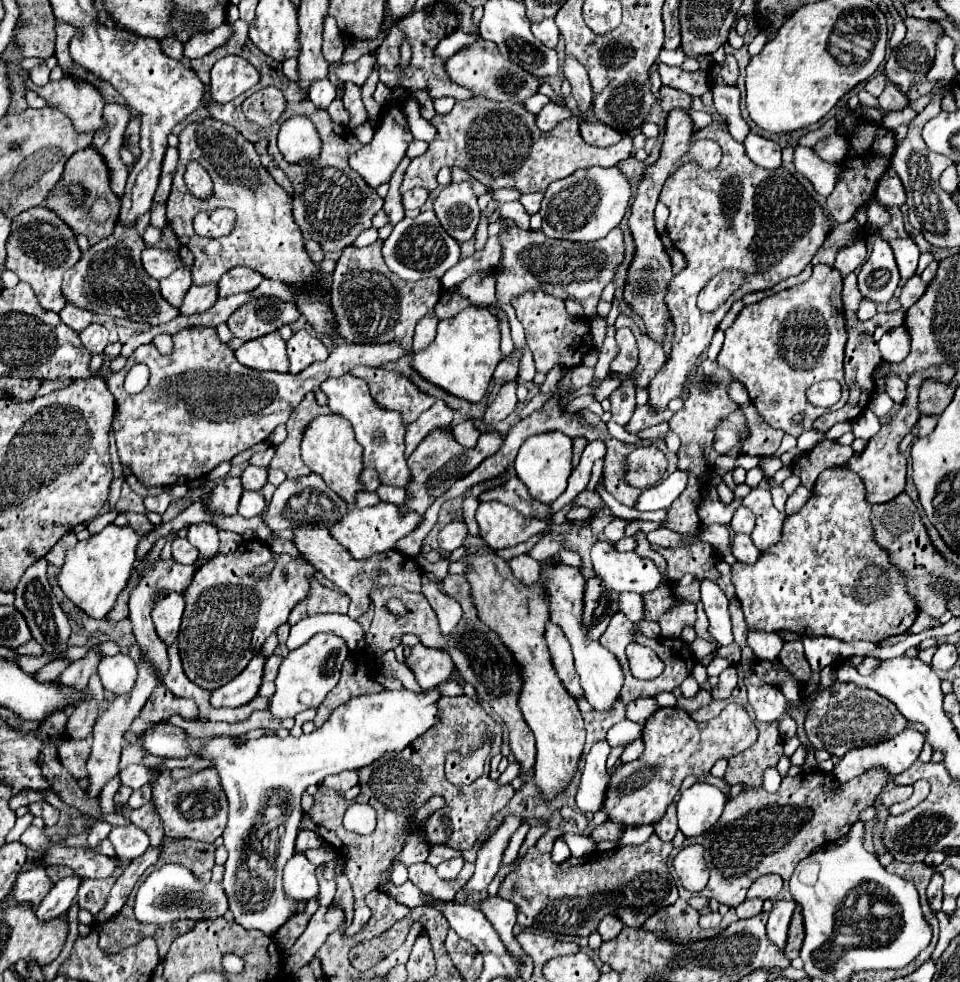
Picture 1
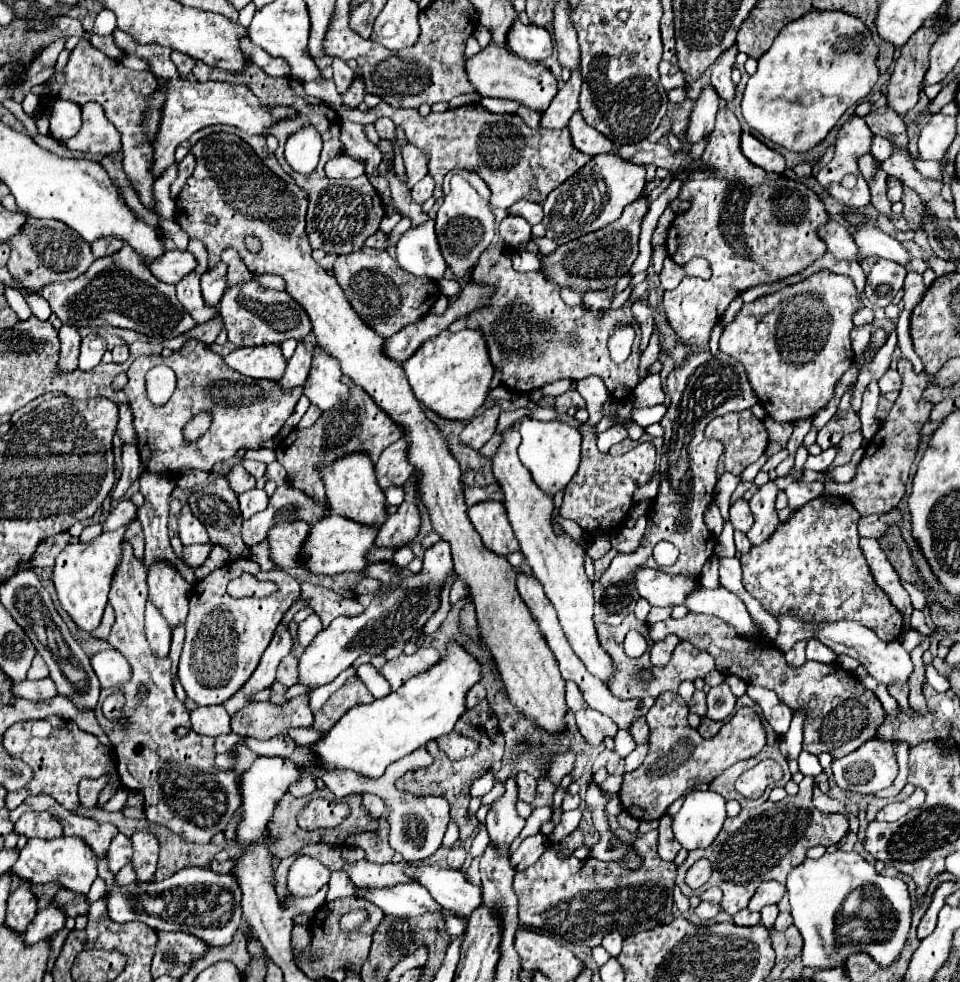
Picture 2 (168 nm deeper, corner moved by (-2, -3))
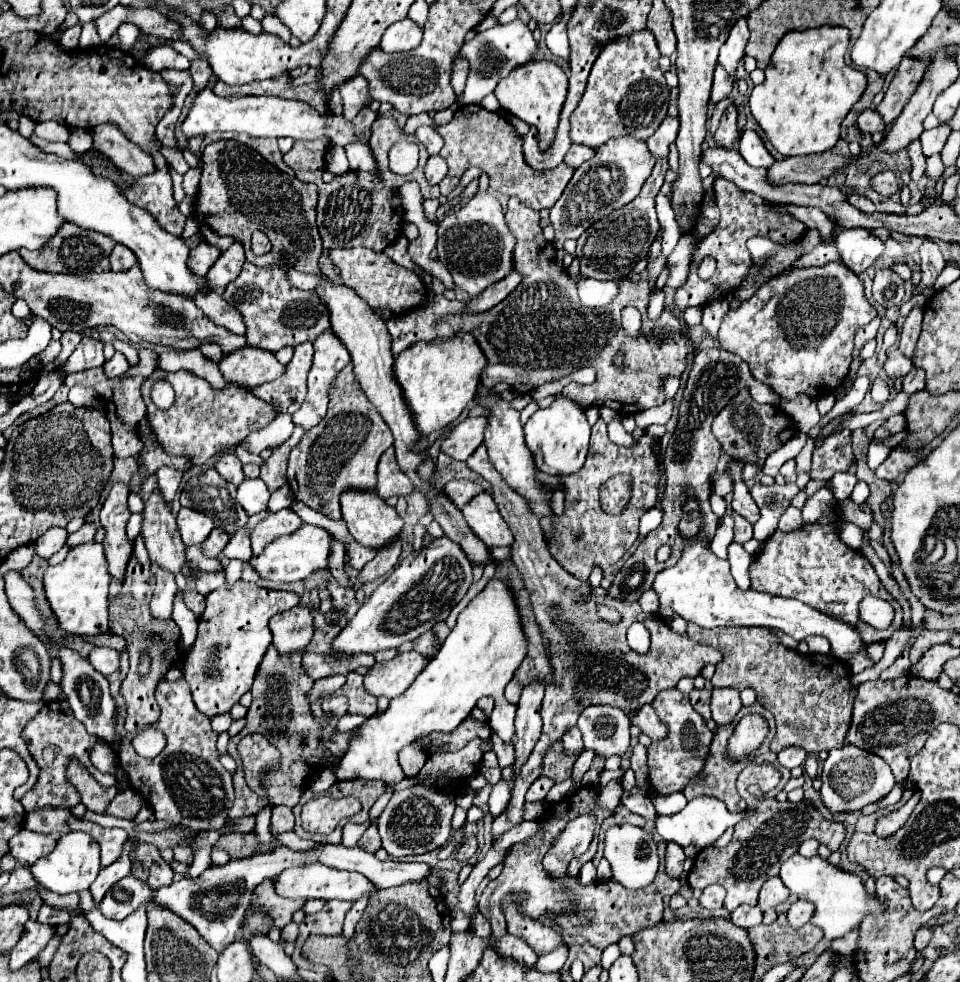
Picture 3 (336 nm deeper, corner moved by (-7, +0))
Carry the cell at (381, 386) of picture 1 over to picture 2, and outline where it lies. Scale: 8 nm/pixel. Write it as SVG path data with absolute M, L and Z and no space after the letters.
M347 375L345 385L351 393L351 399L345 403L345 407L333 407L329 411L323 411L313 427L293 429L289 437L285 437L277 447L277 461L285 467L289 485L297 487L305 495L311 495L313 499L323 499L323 503L327 503L327 497L319 467L327 467L335 463L335 459L341 459L343 455L351 455L355 451L365 451L375 463L381 451L403 435L401 427L395 425L387 413L379 411L375 401L369 399L369 395L361 387L357 387Z

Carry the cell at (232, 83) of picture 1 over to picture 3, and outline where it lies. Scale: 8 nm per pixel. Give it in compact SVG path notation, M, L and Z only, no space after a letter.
M204 88L196 94L190 112L186 120L182 122L182 132L184 136L206 136L218 130L234 130L234 132L246 132L248 136L256 138L280 138L280 136L290 136L294 140L316 140L320 136L328 136L332 144L346 146L350 144L358 134L364 140L368 140L368 132L372 122L376 120L376 112L370 110L370 106L362 106L358 116L350 121L339 115L322 116L316 110L312 110L310 104L298 102L298 100L284 100L276 96L230 96L230 98L220 98L212 92L212 88Z

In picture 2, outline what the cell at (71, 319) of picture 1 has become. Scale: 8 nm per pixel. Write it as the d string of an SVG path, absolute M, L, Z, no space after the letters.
M63 325L59 331L59 341L61 341L61 351L59 351L59 363L57 371L59 373L69 373L71 369L77 369L77 357L79 357L79 331L77 327Z

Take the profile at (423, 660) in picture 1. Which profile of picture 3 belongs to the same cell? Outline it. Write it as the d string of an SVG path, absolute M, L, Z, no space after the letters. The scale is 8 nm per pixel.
M416 650L402 652L388 662L374 664L364 676L364 686L374 696L394 698L402 694L408 688L408 684L412 684L412 680L422 672L426 664L428 656L424 654Z

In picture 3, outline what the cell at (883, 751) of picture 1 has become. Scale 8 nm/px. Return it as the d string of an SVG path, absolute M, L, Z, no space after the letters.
M846 744L844 748L830 750L826 762L824 762L824 772L822 772L822 802L834 810L834 812L852 812L852 810L862 810L866 804L876 802L884 798L892 788L896 780L892 770L880 756L874 756L872 752L866 752L858 746Z

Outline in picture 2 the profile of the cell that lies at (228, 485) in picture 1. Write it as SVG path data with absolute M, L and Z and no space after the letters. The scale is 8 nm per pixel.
M217 477L215 481L207 483L205 487L201 489L193 489L187 497L187 503L193 511L193 515L205 525L205 529L209 531L209 537L211 537L211 543L213 545L221 545L221 547L227 547L229 555L231 555L231 561L235 559L243 559L247 555L247 547L243 545L243 539L241 539L241 523L243 523L243 517L241 517L241 511L239 511L239 503L237 503L237 495L229 489L229 483L225 477Z

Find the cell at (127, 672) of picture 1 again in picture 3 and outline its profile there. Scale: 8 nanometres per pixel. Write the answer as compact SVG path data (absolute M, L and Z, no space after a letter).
M94 648L90 652L88 660L104 676L110 676L112 672L116 672L120 668L120 652L114 648Z

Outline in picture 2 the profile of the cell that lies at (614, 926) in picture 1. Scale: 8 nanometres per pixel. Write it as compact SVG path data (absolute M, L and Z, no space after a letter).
M609 933L609 935L605 935L605 939L603 939L603 947L605 947L613 957L617 957L617 955L621 953L621 943L623 943L623 937L621 937L619 933Z

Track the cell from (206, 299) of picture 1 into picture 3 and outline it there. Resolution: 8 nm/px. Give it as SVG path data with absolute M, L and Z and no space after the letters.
M236 242L224 254L220 254L220 258L212 264L212 268L206 274L206 282L210 284L212 290L226 288L232 280L236 280L244 262L246 262L244 248L240 242Z

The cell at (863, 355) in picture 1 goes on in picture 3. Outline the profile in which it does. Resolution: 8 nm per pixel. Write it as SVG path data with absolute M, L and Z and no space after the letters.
M844 428L840 432L830 434L820 448L812 454L812 480L830 480L834 472L846 470L854 458L850 446L850 430Z

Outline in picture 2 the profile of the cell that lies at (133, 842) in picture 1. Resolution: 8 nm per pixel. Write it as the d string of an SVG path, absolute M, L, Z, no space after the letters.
M119 833L113 841L111 841L111 847L109 847L109 855L107 855L107 861L109 861L109 871L113 875L119 873L121 867L125 867L129 861L131 861L131 855L133 855L133 847L131 847L131 838L123 833Z

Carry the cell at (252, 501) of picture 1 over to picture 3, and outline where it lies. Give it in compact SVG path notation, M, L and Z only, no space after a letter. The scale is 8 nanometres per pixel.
M256 478L256 480L244 480L238 486L236 500L240 502L240 506L244 506L244 510L248 512L248 516L266 510L268 508L268 498L270 498L270 490L266 488L266 484L260 478Z

